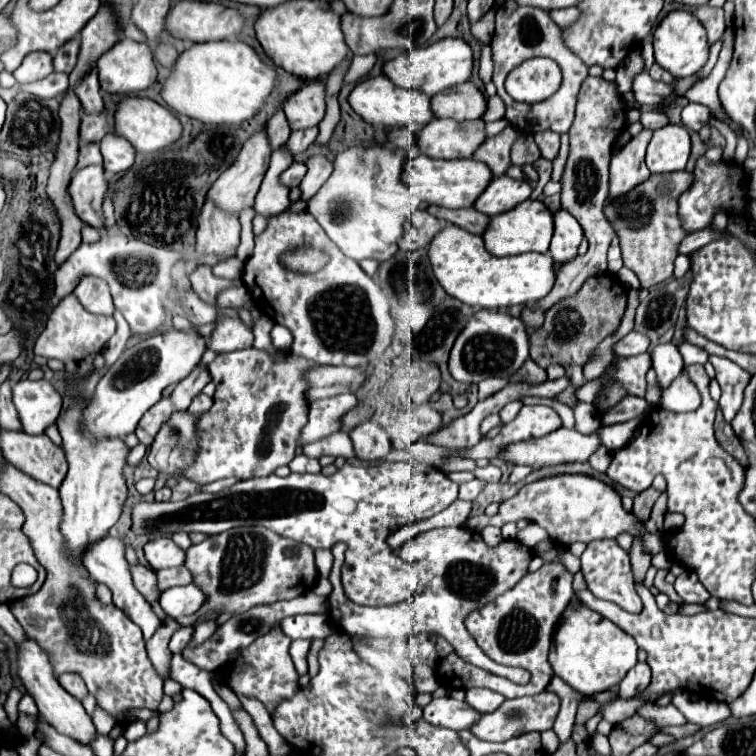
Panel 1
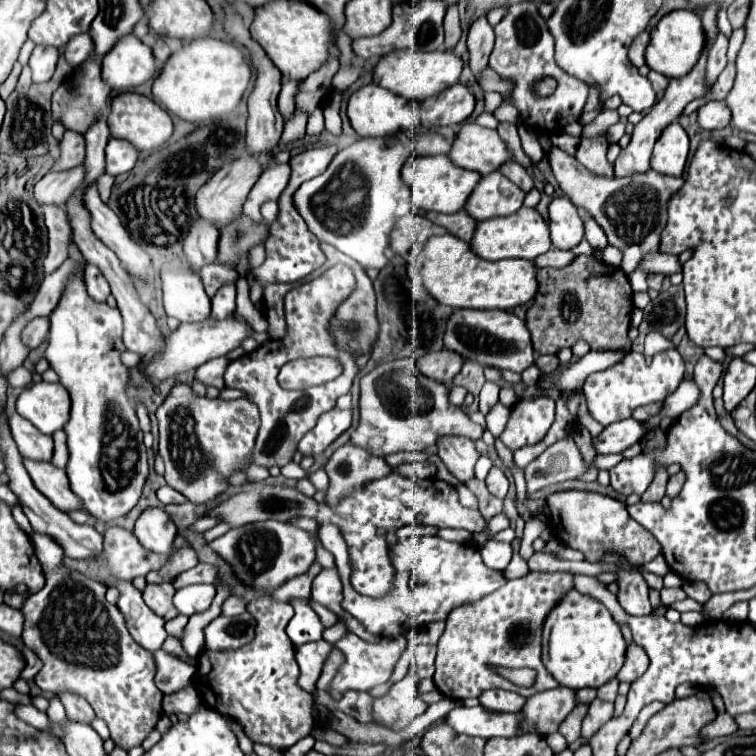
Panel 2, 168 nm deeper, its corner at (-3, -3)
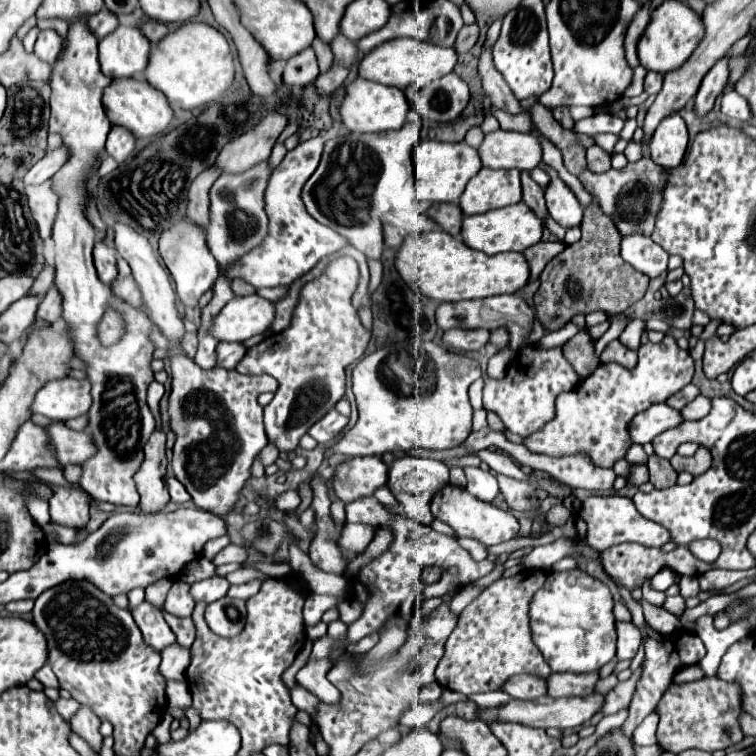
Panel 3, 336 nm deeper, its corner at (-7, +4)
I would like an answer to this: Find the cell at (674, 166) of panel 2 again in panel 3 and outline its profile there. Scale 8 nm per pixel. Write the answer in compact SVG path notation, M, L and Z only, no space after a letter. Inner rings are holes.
M679 113L661 121L651 137L651 159L661 167L677 167L687 151L687 127Z

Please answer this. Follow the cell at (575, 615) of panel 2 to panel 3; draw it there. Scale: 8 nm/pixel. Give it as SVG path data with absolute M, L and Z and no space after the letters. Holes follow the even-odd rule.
M551 571L529 605L531 639L551 671L589 673L615 657L615 617L609 587L585 571Z

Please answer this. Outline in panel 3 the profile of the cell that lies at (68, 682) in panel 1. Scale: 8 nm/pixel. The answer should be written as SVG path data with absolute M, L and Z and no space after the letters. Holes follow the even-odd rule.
M81 707L81 711L71 719L73 731L79 737L83 737L91 745L91 749L97 753L103 745L103 735L99 733L99 725L101 725L99 717L95 713L91 713L91 709L87 709L87 707Z

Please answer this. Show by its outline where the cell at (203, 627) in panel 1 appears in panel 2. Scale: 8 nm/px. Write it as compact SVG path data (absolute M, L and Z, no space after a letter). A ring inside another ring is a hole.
M231 596L231 598L227 598L227 600L223 602L221 616L237 616L237 614L241 614L245 608L247 608L247 606L245 606L245 602L243 602L243 600L239 600L239 598Z

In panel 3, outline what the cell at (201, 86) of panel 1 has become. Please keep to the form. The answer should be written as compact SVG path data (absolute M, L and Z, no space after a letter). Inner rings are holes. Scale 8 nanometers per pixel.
M195 21L183 23L177 31L167 33L151 49L151 61L145 69L145 79L165 93L169 105L181 109L207 107L211 101L219 99L231 87L233 75L233 55L225 35L207 23Z

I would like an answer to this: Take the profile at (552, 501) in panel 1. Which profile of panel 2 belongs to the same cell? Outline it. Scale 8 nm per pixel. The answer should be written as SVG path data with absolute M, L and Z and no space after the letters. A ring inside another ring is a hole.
M563 490L549 494L545 500L551 512L549 530L553 536L565 546L587 554L589 562L599 560L607 550L619 552L635 566L643 566L663 554L663 548L655 536L647 532L639 522L635 522L629 516L627 506L615 498L587 490Z

